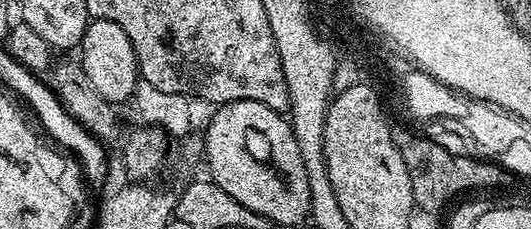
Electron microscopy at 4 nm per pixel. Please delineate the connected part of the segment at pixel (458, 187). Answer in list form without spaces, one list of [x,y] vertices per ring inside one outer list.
[[[392,126],[393,145],[401,153],[401,161],[405,161],[405,169],[409,169],[409,181],[413,185],[413,197],[416,208],[423,213],[439,213],[450,199],[458,200],[468,193],[487,193],[490,187],[503,187],[510,179],[512,172],[506,166],[498,167],[495,163],[486,163],[483,157],[474,155],[458,155],[449,153],[442,147],[438,138],[426,139],[407,127]]]

